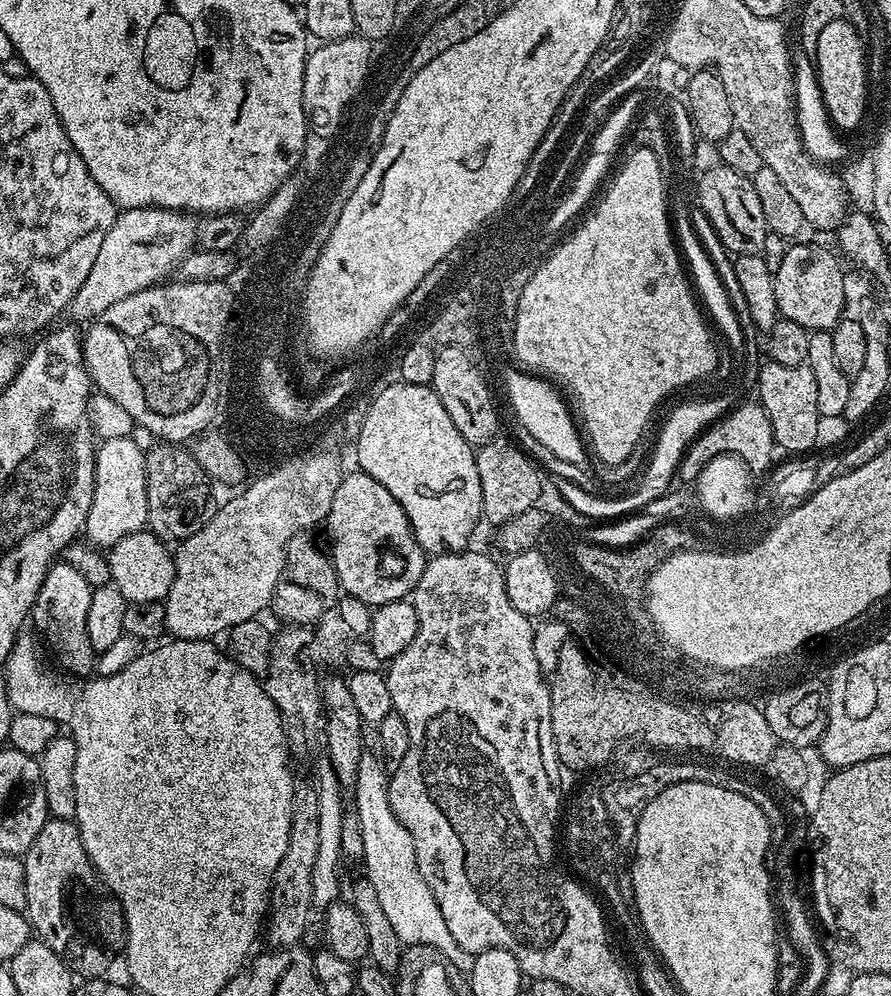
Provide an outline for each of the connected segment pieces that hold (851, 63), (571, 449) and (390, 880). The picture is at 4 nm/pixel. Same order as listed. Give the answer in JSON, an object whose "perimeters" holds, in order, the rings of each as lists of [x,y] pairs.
{"perimeters":[[[[841,18],[822,29],[814,57],[821,97],[829,118],[837,129],[856,128],[864,120],[864,103],[868,100],[868,72],[864,69],[864,46],[848,18]]],[[[518,370],[510,375],[510,379],[503,387],[508,392],[512,412],[516,415],[517,425],[521,429],[528,431],[534,438],[538,438],[538,441],[542,442],[551,454],[557,455],[562,461],[581,466],[587,465],[586,462],[590,460],[590,456],[586,451],[585,441],[578,431],[577,421],[565,397],[549,381],[535,374],[529,374],[527,371]]],[[[371,754],[363,755],[358,766],[356,786],[356,804],[354,810],[360,819],[364,854],[362,863],[368,867],[366,879],[378,890],[378,902],[382,902],[382,910],[386,919],[394,926],[398,938],[405,946],[421,944],[430,946],[439,952],[449,965],[457,972],[471,973],[473,953],[462,950],[458,942],[454,942],[454,934],[446,927],[446,918],[442,918],[442,910],[438,910],[438,902],[426,886],[426,878],[418,870],[414,838],[410,838],[410,830],[400,825],[394,814],[388,797],[388,781],[385,765]]]]}

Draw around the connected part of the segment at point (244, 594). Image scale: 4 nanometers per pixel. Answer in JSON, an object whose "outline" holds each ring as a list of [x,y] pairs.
{"outline":[[[321,450],[314,453],[298,454],[288,459],[285,459],[280,466],[272,469],[264,476],[256,479],[248,488],[238,493],[236,496],[231,495],[228,507],[220,512],[220,516],[216,520],[209,521],[207,527],[202,531],[190,535],[187,539],[179,543],[178,550],[174,552],[175,562],[175,578],[171,584],[171,589],[164,600],[164,624],[167,633],[180,640],[206,640],[222,635],[228,629],[234,627],[240,622],[248,621],[259,617],[260,613],[267,605],[268,607],[273,603],[276,594],[277,582],[284,572],[285,562],[288,554],[288,544],[296,535],[301,535],[309,531],[310,527],[316,525],[318,522],[323,523],[329,514],[331,503],[334,500],[334,494],[337,493],[338,486],[341,484],[344,477],[344,470],[341,470],[341,461],[336,454],[328,450]]]}

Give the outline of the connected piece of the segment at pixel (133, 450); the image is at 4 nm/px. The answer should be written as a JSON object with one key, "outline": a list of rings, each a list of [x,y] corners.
{"outline":[[[130,436],[126,438],[110,438],[99,441],[96,449],[96,477],[94,478],[94,494],[90,502],[90,514],[86,514],[83,535],[87,543],[101,549],[112,548],[126,534],[145,531],[148,522],[146,466],[144,465],[145,452],[138,450]]]}

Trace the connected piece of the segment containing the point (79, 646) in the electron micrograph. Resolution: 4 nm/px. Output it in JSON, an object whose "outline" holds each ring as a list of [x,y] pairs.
{"outline":[[[56,562],[44,576],[42,586],[38,590],[38,598],[32,604],[31,627],[43,643],[45,640],[52,647],[57,662],[61,664],[59,667],[69,676],[88,678],[93,675],[96,667],[98,653],[94,646],[90,646],[90,634],[86,634],[86,614],[90,614],[92,589],[86,578],[82,578],[82,574],[74,570],[74,566],[67,562]]]}

